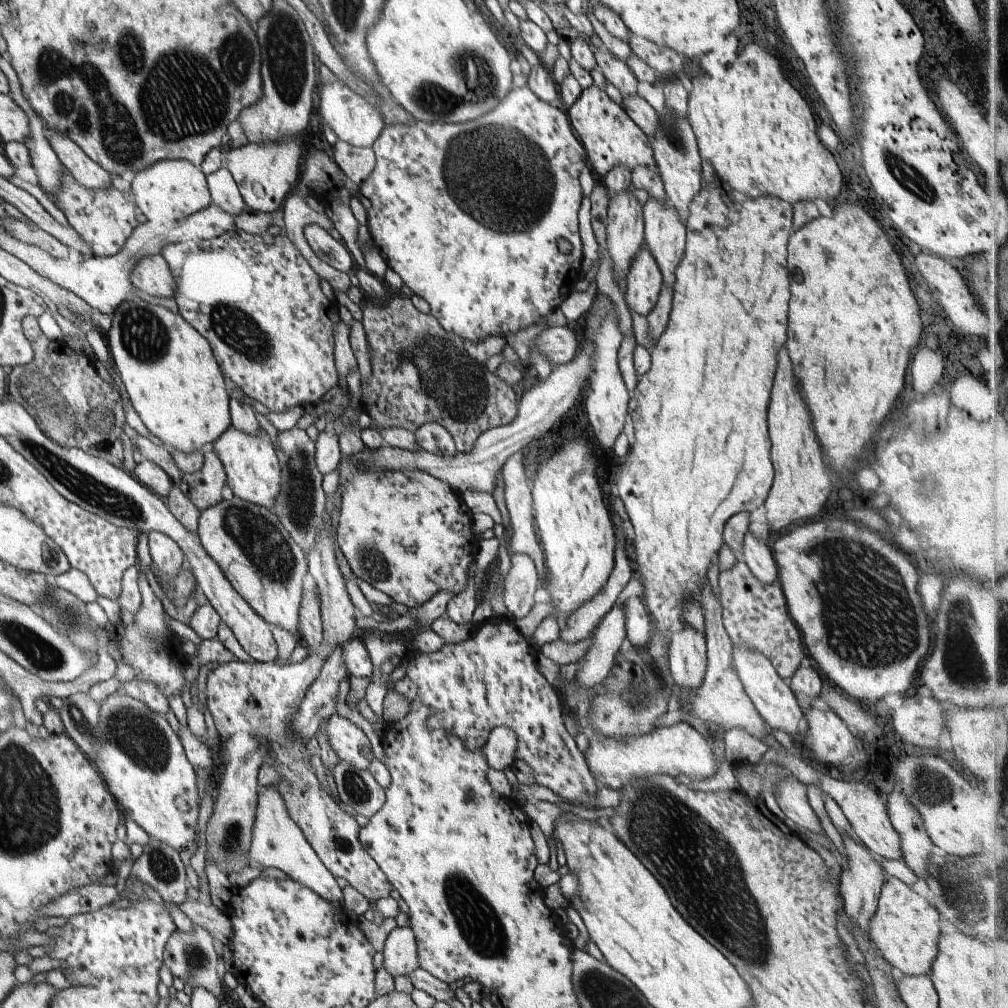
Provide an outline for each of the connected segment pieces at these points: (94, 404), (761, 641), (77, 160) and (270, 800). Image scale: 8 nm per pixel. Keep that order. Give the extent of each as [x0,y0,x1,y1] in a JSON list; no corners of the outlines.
[[8,316,126,468],[718,559,804,678],[45,126,111,191],[247,785,343,907]]

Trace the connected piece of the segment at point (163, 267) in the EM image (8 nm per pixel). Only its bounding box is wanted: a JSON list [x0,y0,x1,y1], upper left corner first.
[131,252,174,297]

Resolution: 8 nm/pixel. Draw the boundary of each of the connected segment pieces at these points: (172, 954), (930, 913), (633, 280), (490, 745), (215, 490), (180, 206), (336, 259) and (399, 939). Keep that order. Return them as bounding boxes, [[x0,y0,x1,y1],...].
[[163,926,225,1001],[869,876,940,976],[624,242,664,317],[482,727,517,771],[178,447,226,511],[131,159,212,225],[303,223,356,274],[378,925,420,978]]

